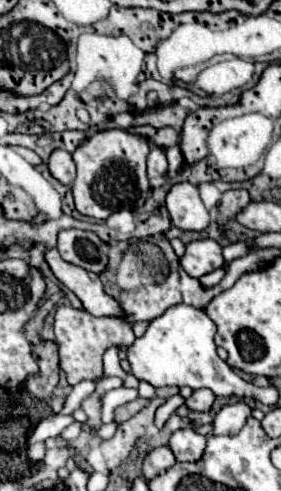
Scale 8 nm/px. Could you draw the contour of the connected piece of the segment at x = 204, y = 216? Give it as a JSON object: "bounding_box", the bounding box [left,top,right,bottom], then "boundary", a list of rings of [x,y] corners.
{"bounding_box":[166,183,210,231],"boundary":[[[178,183],[166,197],[172,223],[184,231],[204,231],[210,225],[210,213],[204,207],[198,187],[192,183]]]}

